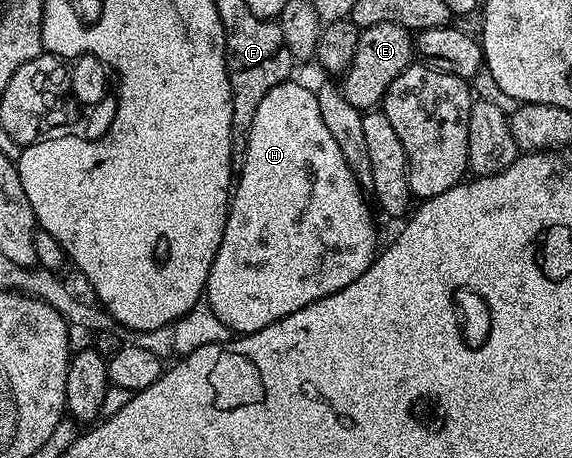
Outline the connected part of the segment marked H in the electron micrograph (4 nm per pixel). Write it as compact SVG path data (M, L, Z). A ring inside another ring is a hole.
M287 79L287 80L285 80L285 81L283 81L283 82L282 82L282 84L281 84L281 85L277 85L277 86L276 86L276 87L272 87L272 91L268 91L268 95L264 95L264 100L263 100L263 101L262 101L262 102L260 102L260 107L256 107L256 115L255 115L255 116L254 116L254 117L253 117L253 119L252 119L252 127L251 127L251 128L250 128L250 133L249 133L249 135L247 135L247 137L246 137L246 147L245 147L245 151L246 151L246 158L245 158L245 159L244 159L244 160L243 160L243 161L242 161L242 162L240 162L240 169L242 169L242 174L240 174L240 175L239 175L239 177L238 177L238 174L237 174L237 177L236 177L236 184L235 184L235 185L234 185L234 186L233 186L233 189L232 189L232 196L231 196L231 199L230 199L230 210L229 210L229 211L228 211L228 215L227 215L227 216L226 216L226 226L225 226L225 227L224 227L224 239L220 239L220 247L219 247L219 248L218 248L218 250L217 250L217 251L216 251L216 259L212 259L212 271L208 271L208 279L207 279L207 280L206 280L206 291L205 291L205 294L204 294L204 301L205 301L205 302L206 302L206 303L207 303L207 304L209 304L209 305L210 305L210 307L211 307L211 309L212 309L212 311L214 311L214 312L215 312L215 313L216 313L216 315L217 315L217 316L218 316L218 317L219 317L219 319L220 319L220 322L221 322L221 323L224 323L224 324L226 324L226 325L227 325L227 327L228 327L228 328L229 328L229 329L230 329L230 331L231 331L231 334L234 334L234 335L245 335L245 334L248 334L248 333L255 333L255 332L256 332L256 331L260 331L260 330L261 330L261 329L263 329L263 328L264 328L264 327L268 327L268 326L269 326L269 325L271 325L271 324L272 324L272 323L276 323L276 322L277 322L277 321L279 321L279 320L280 320L280 319L284 319L284 318L285 318L285 317L287 317L287 316L288 316L288 315L292 315L292 311L300 311L300 310L301 310L301 309L303 309L303 308L304 308L304 307L308 307L308 303L312 303L312 302L313 302L313 301L315 301L315 300L316 300L316 299L324 299L324 298L325 298L325 297L327 297L327 296L328 296L328 295L332 295L332 294L333 294L333 293L335 293L335 292L336 292L336 291L340 291L340 290L341 290L341 289L343 289L343 288L344 288L344 287L348 287L348 283L352 283L352 282L353 282L353 281L355 281L355 280L356 280L356 279L360 279L360 275L364 275L364 271L365 271L365 270L366 270L366 268L367 268L367 267L368 267L368 266L369 266L369 265L371 265L371 263L373 263L373 262L374 262L374 259L375 259L375 256L376 256L376 248L375 248L375 249L374 249L374 217L373 217L373 215L372 215L372 214L370 214L370 205L371 205L371 202L370 202L370 201L369 201L369 200L368 200L368 197L367 197L367 201L368 201L368 202L366 202L366 197L365 197L365 195L364 195L364 194L362 194L362 193L365 193L365 192L364 192L364 186L362 186L362 184L361 184L361 183L359 183L359 181L358 181L358 180L357 180L357 179L356 179L356 175L355 175L355 174L354 174L354 172L353 172L353 171L352 171L352 167L348 167L348 159L344 159L344 154L343 154L343 153L341 153L341 151L340 151L340 147L339 147L339 146L338 146L338 145L337 145L337 144L336 144L336 139L332 139L332 135L331 135L331 133L330 133L330 132L328 132L328 126L326 126L326 125L325 125L325 124L324 124L324 119L320 119L320 103L319 103L319 102L318 102L318 95L317 95L317 92L315 92L315 90L314 90L314 89L313 89L313 88L311 88L311 89L305 89L305 87L304 87L304 86L302 86L302 85L297 85L297 83L296 83L296 82L294 82L294 79Z

